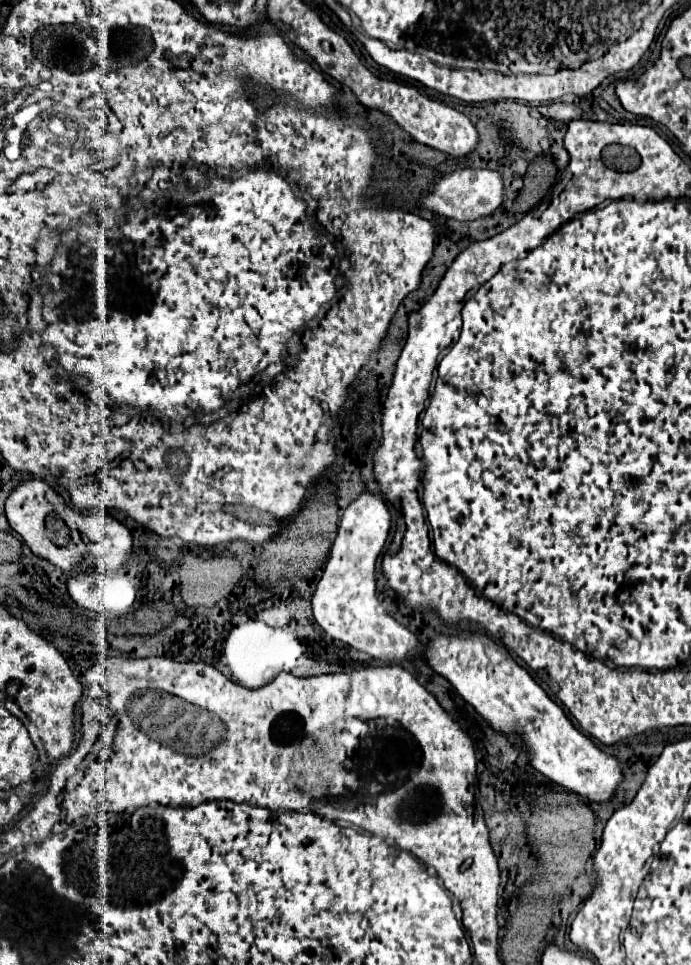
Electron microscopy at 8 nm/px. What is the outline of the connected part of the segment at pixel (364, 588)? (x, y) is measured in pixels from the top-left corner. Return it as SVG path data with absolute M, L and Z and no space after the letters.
M374 493L358 495L344 511L338 535L330 549L324 573L312 595L312 611L318 625L334 639L368 653L382 661L404 661L410 657L418 639L396 619L392 619L376 599L376 559L390 531L390 511L382 497Z

